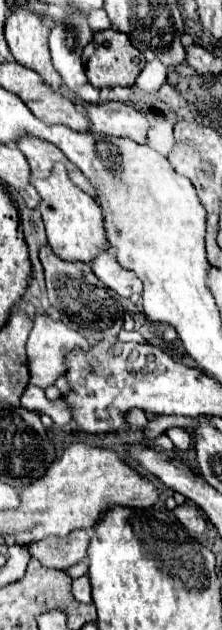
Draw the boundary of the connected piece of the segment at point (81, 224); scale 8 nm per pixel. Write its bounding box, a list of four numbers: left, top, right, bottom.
[31,166,107,262]

